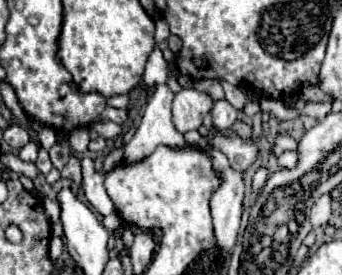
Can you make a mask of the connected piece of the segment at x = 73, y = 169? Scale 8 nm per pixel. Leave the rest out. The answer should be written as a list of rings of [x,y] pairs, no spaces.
[[[72,158],[72,160],[66,164],[66,168],[62,170],[62,178],[70,178],[70,180],[74,182],[74,190],[78,192],[80,184],[82,184],[82,166],[80,166],[80,160]]]

